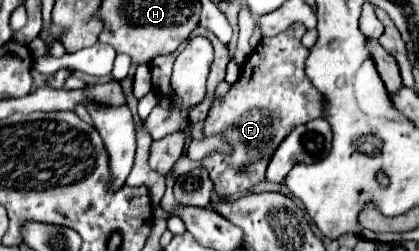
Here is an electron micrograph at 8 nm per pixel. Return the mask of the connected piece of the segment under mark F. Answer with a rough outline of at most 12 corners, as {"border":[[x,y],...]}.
{"border":[[304,26],[260,40],[214,94],[204,136],[230,154],[182,156],[222,198],[266,180],[296,126],[322,116]]}

